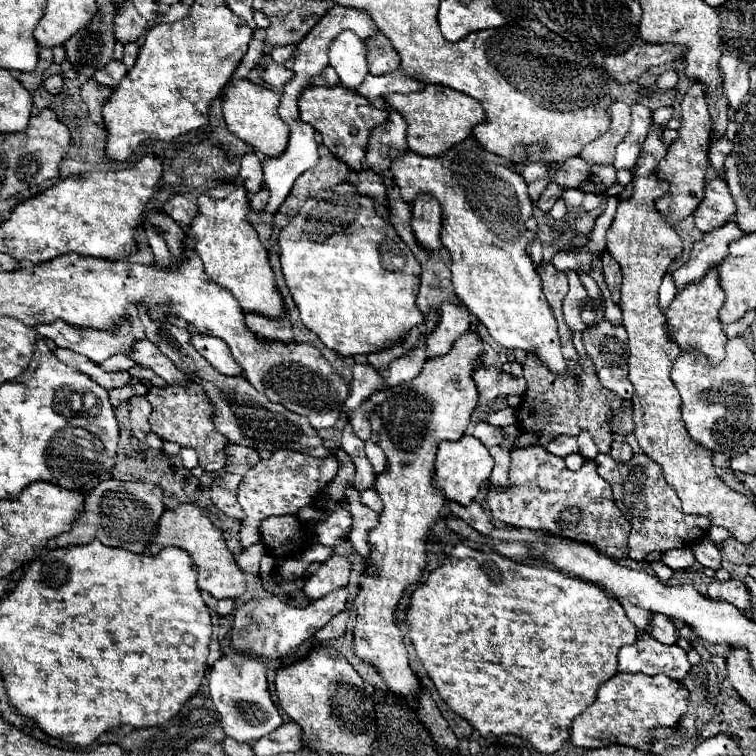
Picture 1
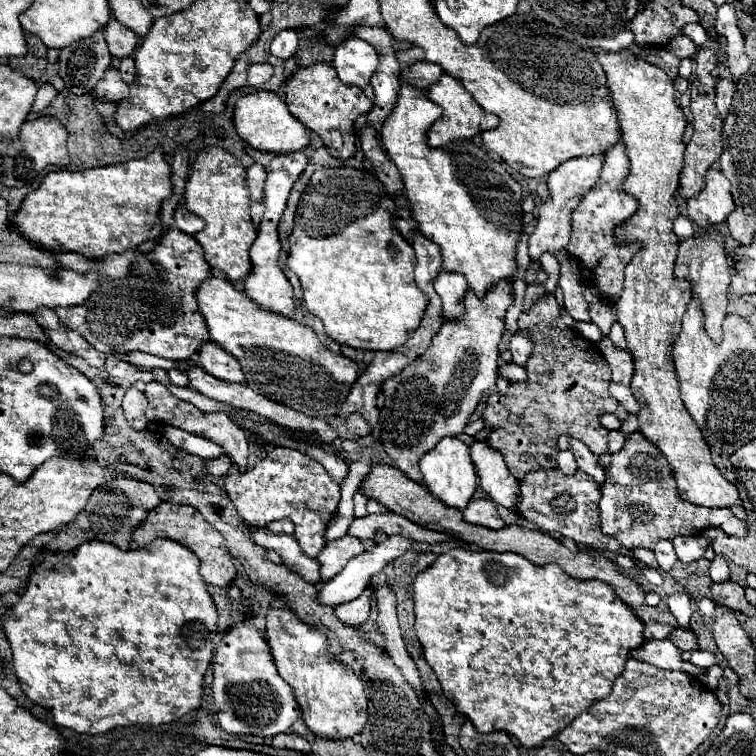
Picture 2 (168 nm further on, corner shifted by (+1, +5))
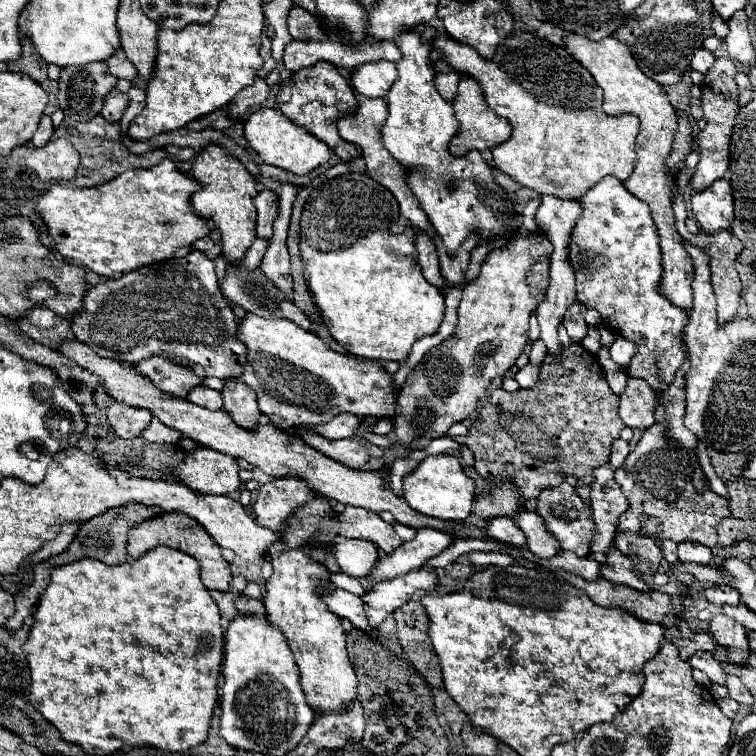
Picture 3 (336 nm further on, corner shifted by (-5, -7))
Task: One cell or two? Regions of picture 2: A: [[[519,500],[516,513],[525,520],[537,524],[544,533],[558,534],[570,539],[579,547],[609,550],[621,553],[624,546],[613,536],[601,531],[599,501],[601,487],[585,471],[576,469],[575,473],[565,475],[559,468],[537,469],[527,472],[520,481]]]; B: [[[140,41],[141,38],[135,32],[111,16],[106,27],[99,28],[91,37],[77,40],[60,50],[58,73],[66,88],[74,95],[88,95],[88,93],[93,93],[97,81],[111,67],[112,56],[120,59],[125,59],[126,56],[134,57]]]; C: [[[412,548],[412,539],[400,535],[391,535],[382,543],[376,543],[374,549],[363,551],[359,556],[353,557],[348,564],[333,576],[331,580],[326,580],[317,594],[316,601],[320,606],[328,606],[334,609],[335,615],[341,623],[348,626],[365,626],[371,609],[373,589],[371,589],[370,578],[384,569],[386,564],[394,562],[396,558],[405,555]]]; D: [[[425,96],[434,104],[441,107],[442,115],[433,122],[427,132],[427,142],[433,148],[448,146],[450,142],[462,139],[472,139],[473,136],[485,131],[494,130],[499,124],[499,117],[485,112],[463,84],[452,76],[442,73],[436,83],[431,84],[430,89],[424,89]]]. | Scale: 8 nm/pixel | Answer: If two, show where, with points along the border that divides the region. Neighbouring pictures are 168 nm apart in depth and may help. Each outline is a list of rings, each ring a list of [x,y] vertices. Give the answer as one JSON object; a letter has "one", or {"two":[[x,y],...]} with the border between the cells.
{"A":"one","B":{"two":[[105,27],[104,40],[108,51],[112,55]]},"C":{"two":[[369,584],[356,597],[340,603],[334,609]]},"D":"one"}

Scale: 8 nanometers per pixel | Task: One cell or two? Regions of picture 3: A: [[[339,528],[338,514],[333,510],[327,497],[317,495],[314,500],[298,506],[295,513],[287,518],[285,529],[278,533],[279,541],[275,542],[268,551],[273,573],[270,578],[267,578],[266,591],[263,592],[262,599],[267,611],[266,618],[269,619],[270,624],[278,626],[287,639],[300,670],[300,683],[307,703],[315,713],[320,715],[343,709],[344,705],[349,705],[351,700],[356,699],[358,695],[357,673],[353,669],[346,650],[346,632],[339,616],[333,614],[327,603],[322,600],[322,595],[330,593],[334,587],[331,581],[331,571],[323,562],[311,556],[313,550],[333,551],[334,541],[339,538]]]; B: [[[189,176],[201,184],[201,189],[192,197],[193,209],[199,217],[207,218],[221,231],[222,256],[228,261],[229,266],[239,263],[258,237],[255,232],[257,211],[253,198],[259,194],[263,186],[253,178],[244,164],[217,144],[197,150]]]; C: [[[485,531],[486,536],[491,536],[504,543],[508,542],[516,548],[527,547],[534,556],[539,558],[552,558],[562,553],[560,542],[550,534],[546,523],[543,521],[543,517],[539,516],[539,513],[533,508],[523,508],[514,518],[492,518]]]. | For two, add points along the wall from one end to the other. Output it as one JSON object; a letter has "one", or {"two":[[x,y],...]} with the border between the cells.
{"A":"one","B":"one","C":{"two":[[512,518],[526,537],[527,546]]}}

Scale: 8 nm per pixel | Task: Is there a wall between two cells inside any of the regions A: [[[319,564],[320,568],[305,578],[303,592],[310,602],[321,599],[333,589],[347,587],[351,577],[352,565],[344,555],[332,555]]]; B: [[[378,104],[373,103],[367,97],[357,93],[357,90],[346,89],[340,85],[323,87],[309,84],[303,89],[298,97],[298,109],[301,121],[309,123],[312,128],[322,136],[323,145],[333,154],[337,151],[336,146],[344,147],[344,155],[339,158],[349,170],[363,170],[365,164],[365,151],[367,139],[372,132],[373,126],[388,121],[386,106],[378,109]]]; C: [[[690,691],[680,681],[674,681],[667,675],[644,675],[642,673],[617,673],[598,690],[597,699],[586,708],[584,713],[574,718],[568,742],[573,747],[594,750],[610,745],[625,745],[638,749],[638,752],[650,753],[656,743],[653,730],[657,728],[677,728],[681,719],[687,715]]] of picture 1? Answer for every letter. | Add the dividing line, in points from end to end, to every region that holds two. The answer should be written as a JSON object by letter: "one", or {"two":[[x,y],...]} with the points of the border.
{"A":"one","B":"one","C":"one"}

